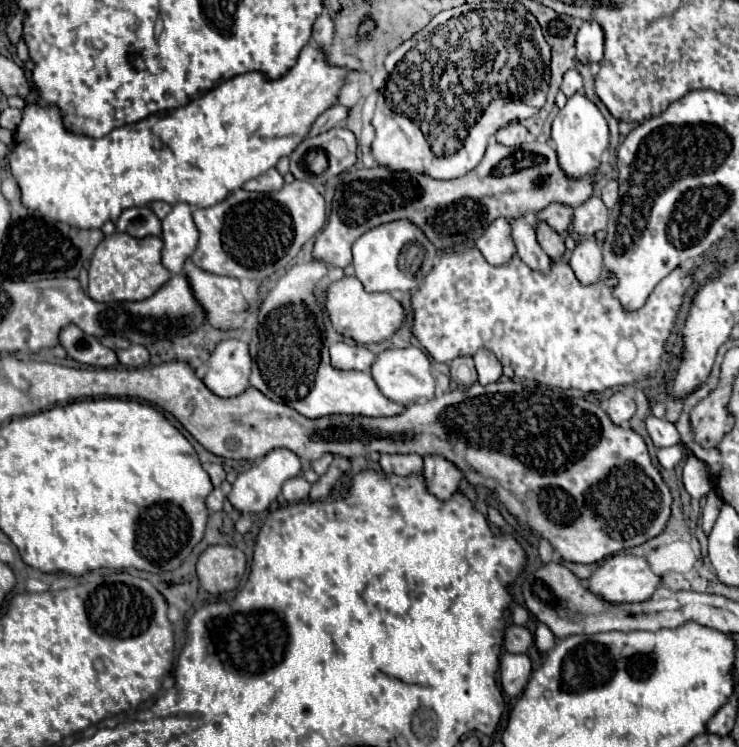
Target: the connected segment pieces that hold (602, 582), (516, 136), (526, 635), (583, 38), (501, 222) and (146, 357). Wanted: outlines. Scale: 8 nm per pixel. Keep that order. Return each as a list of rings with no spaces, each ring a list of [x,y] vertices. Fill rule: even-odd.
[[[622,553],[608,557],[588,579],[588,589],[608,603],[646,601],[652,597],[658,585],[660,585],[660,577],[650,571],[646,559],[636,555],[622,555]]]
[[[510,123],[508,127],[502,127],[498,129],[496,133],[496,141],[506,145],[506,147],[516,147],[516,145],[522,145],[526,141],[526,127],[522,127],[520,123]]]
[[[510,625],[504,631],[504,647],[508,653],[526,653],[534,643],[532,633],[526,627]]]
[[[586,21],[576,35],[576,59],[582,65],[600,63],[604,55],[604,35],[596,21]]]
[[[500,217],[490,227],[486,233],[480,237],[476,247],[480,245],[480,253],[486,257],[488,263],[492,265],[506,265],[510,259],[516,255],[516,245],[512,239],[512,227],[508,219]]]
[[[130,345],[128,349],[118,349],[116,351],[118,355],[118,361],[124,365],[124,367],[146,367],[150,365],[150,353],[144,345]]]

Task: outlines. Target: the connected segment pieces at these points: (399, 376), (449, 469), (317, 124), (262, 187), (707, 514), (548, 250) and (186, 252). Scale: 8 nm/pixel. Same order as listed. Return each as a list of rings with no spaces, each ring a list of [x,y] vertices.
[[[408,347],[408,349],[386,349],[382,351],[374,365],[372,365],[372,377],[378,385],[378,389],[392,399],[394,403],[406,405],[412,401],[422,401],[422,399],[432,399],[434,397],[434,377],[430,373],[430,361],[428,357],[416,349],[416,347]]]
[[[430,455],[424,459],[422,475],[426,481],[426,489],[440,501],[452,499],[462,481],[462,473],[450,461],[438,455]]]
[[[336,103],[334,107],[330,107],[328,111],[324,111],[314,123],[312,123],[312,127],[310,127],[310,137],[314,137],[314,135],[318,135],[318,133],[324,133],[324,131],[328,131],[330,127],[336,127],[336,125],[342,125],[344,123],[344,119],[346,119],[346,115],[348,115],[348,107],[344,107],[344,105],[340,105],[340,103]]]
[[[268,169],[268,171],[262,173],[260,177],[250,179],[250,181],[244,185],[244,189],[246,189],[246,191],[262,191],[262,193],[268,193],[268,191],[278,191],[278,189],[282,189],[282,185],[284,185],[282,175],[280,175],[276,169]]]
[[[712,489],[708,493],[708,501],[706,501],[706,507],[702,511],[702,531],[708,535],[710,529],[714,527],[714,521],[718,517],[718,505],[722,505],[722,499],[718,497],[718,493]]]
[[[542,223],[536,229],[538,235],[538,243],[544,249],[544,253],[552,259],[552,261],[560,261],[564,257],[564,237],[558,235],[554,229],[550,229],[546,223]]]
[[[178,203],[162,219],[162,265],[170,273],[182,273],[184,263],[198,247],[198,229],[192,221],[192,207]]]

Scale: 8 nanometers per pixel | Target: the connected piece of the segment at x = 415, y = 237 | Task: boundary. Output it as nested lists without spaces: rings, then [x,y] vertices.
[[[394,221],[370,229],[352,245],[356,279],[368,293],[390,293],[390,291],[412,291],[424,283],[426,275],[434,267],[436,249],[426,241],[410,221]]]

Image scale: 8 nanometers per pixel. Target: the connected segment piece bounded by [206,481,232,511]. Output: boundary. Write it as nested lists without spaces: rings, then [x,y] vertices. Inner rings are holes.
[[[224,481],[220,487],[216,487],[216,489],[206,497],[206,507],[208,507],[210,511],[222,511],[222,503],[224,503],[226,495],[230,493],[230,489],[232,489],[232,485],[230,485],[228,481]]]

